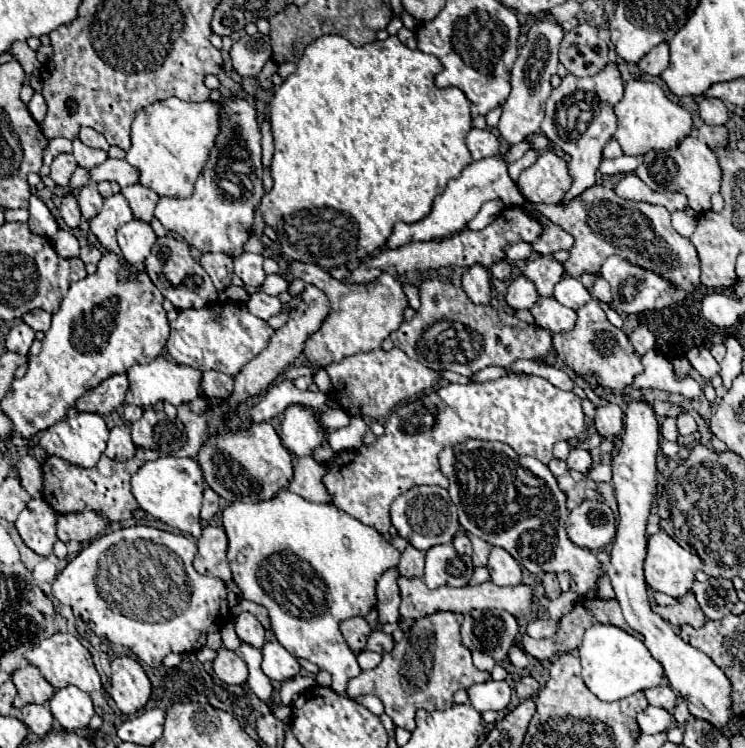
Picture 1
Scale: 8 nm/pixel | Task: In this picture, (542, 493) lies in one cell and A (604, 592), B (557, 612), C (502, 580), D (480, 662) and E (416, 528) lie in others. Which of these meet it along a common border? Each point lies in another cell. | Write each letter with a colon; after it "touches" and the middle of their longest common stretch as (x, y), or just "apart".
A: touches (597, 580)
B: touches (576, 592)
C: touches (509, 553)
D: apart
E: touches (454, 506)

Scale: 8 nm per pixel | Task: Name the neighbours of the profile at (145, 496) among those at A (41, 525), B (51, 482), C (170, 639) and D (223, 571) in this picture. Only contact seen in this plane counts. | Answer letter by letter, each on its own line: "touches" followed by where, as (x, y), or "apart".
A: apart
B: touches (134, 475)
C: touches (188, 535)
D: touches (201, 532)

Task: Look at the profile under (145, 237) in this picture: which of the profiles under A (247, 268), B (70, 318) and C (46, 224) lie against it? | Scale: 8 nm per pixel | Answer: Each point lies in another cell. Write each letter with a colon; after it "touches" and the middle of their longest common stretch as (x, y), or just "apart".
A: apart
B: touches (131, 262)
C: apart

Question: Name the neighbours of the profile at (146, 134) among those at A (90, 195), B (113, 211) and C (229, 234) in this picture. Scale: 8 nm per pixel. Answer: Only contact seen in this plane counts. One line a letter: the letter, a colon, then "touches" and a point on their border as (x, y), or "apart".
A: apart
B: apart
C: touches (205, 162)

